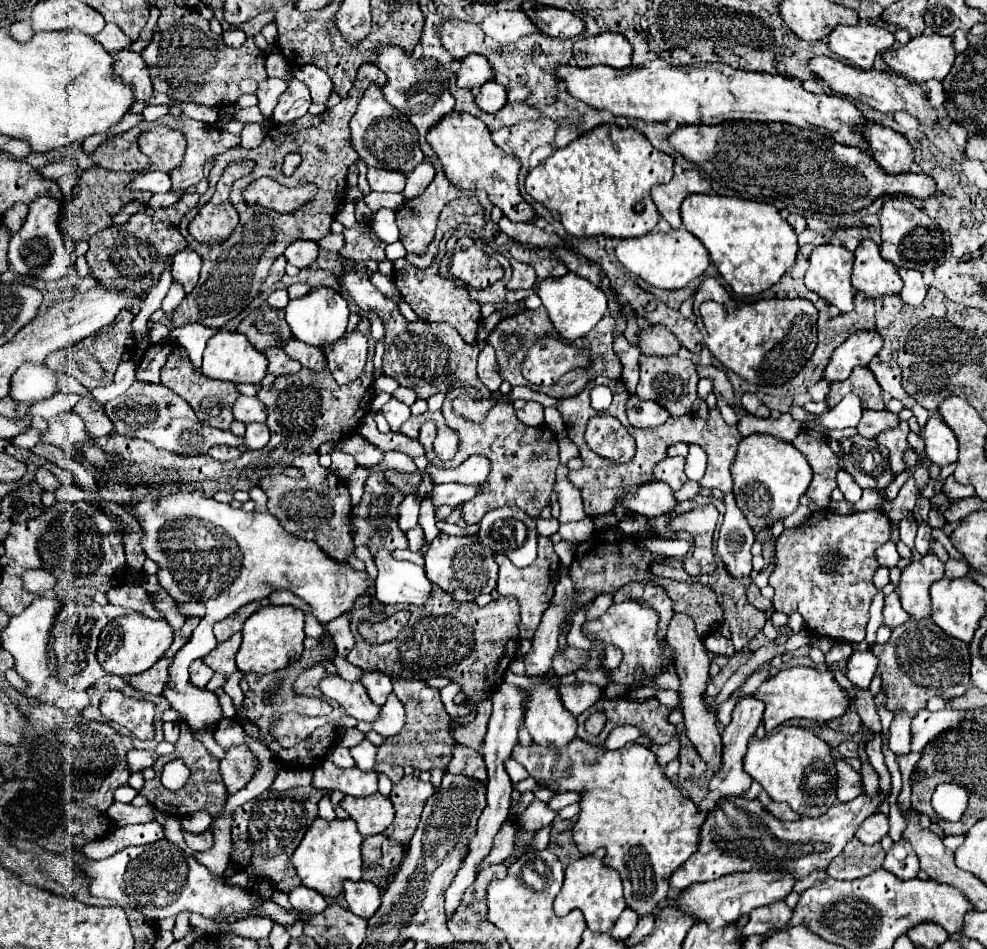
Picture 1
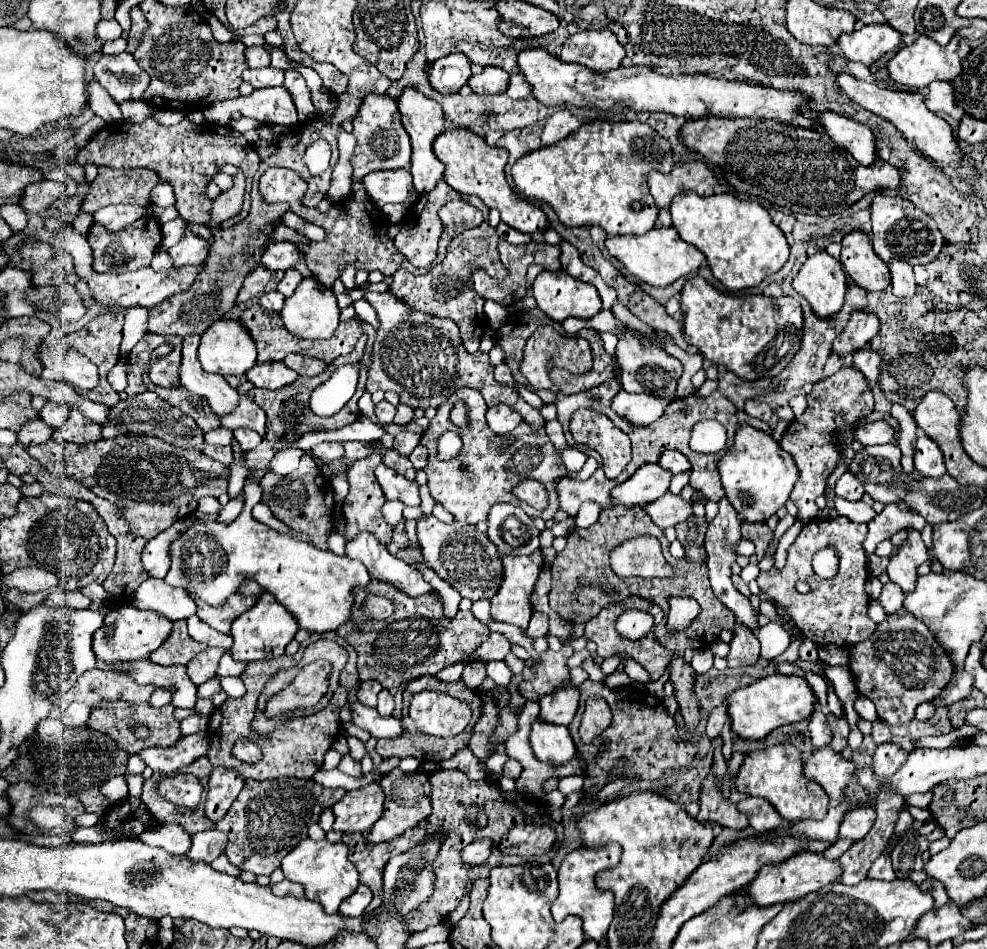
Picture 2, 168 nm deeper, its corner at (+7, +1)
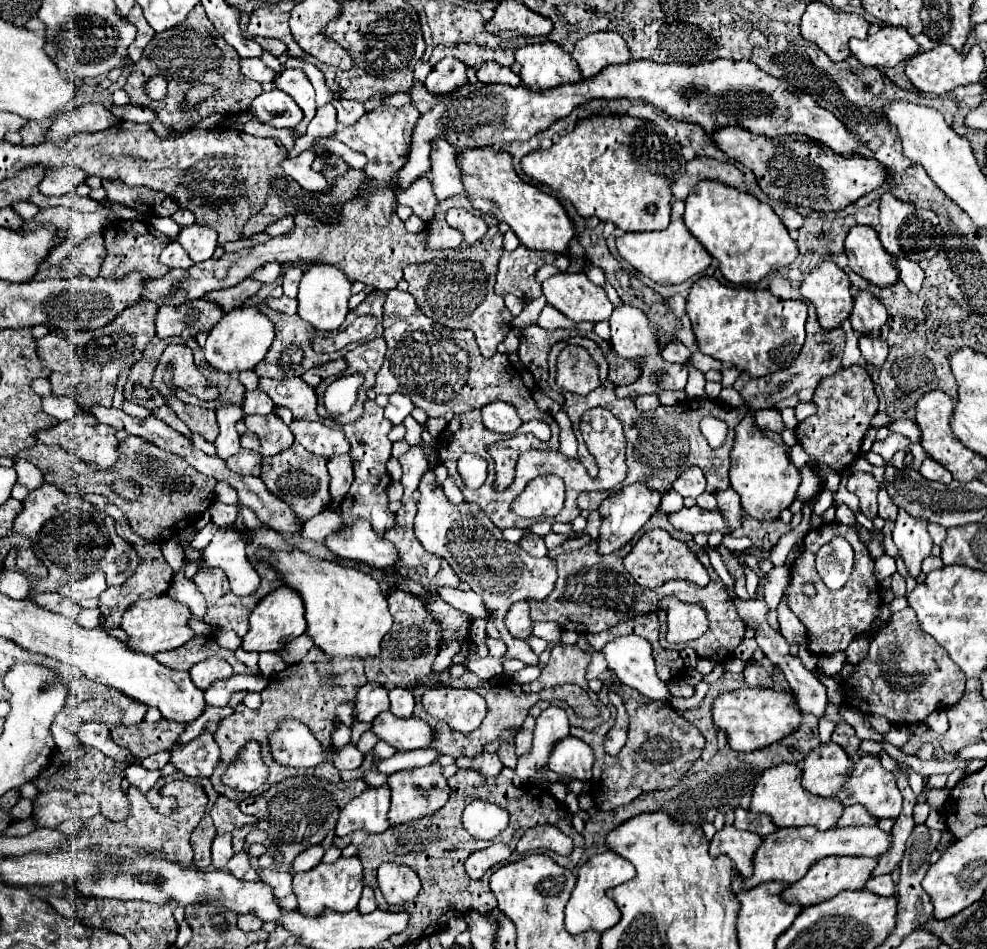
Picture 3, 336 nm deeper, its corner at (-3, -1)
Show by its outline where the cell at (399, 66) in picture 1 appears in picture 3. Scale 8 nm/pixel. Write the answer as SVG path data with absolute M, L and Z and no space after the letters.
M445 138L433 140L429 180L439 200L445 200L453 194L465 194L463 184L461 184L461 172L455 166L455 152L457 150L453 150L453 146L445 142Z

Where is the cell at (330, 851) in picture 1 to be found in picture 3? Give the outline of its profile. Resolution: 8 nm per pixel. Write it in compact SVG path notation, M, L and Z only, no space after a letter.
M341 856L333 864L319 862L315 868L293 876L293 892L297 896L299 910L305 916L317 916L323 912L323 908L331 908L335 912L351 912L357 908L361 890L363 890L363 866L357 856L351 858Z

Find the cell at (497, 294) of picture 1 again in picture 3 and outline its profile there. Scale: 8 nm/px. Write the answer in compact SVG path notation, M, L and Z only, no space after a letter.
M523 246L515 252L505 252L499 262L495 294L501 298L513 294L521 300L541 296L541 286L535 282L535 272L545 264L553 264L561 272L565 272L569 266L569 258L565 254L549 254L539 250L527 252Z

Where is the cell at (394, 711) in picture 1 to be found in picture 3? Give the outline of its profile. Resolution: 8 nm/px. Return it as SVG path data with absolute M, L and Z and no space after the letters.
M393 688L389 690L389 698L391 698L391 714L397 718L409 718L413 714L413 706L415 700L411 696L411 692L407 688Z

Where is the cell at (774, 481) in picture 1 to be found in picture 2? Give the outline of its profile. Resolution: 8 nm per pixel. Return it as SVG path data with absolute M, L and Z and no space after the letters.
M739 424L735 432L735 444L719 460L717 470L721 474L727 498L731 500L737 514L747 522L763 522L773 516L789 500L791 488L799 478L795 462L771 438L771 434L749 424Z

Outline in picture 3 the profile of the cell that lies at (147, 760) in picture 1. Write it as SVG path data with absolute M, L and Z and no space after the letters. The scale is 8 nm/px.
M203 732L195 740L187 744L177 744L175 748L171 748L169 762L185 776L209 778L219 762L219 746L213 740L213 734Z

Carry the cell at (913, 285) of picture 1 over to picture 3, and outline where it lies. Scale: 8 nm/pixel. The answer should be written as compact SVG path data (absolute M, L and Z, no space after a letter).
M901 258L901 260L897 260L897 268L899 268L899 280L907 286L907 290L911 294L917 294L921 290L923 278L925 278L921 266L917 262Z

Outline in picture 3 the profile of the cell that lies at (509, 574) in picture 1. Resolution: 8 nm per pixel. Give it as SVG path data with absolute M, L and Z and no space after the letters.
M521 600L513 604L505 616L505 626L511 632L511 636L527 640L533 632L533 620L529 616L529 600Z

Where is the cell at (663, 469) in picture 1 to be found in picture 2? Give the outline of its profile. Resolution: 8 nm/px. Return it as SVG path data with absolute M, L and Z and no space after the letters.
M645 464L631 478L611 490L611 502L627 508L645 506L663 496L669 488L669 482L671 474L667 470L663 470L659 464Z

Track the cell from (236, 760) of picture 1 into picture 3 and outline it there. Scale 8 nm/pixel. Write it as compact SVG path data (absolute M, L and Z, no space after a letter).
M223 794L213 804L211 818L215 822L217 834L225 834L225 832L231 832L235 828L241 828L241 826L253 822L251 816L243 816L243 812L239 810L239 802L235 802Z

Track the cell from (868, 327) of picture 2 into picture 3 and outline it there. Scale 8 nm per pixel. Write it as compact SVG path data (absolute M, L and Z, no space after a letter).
M859 292L855 296L855 306L851 312L851 324L853 330L863 334L879 334L883 324L887 322L887 310L885 306L869 292Z

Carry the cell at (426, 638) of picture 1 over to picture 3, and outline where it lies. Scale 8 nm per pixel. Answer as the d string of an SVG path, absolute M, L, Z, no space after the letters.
M393 588L387 594L387 604L395 622L381 642L381 654L377 654L377 658L365 658L365 676L369 682L379 682L387 690L397 686L407 688L409 682L431 672L441 650L441 626L437 626L437 620L429 614L425 604L409 592Z

